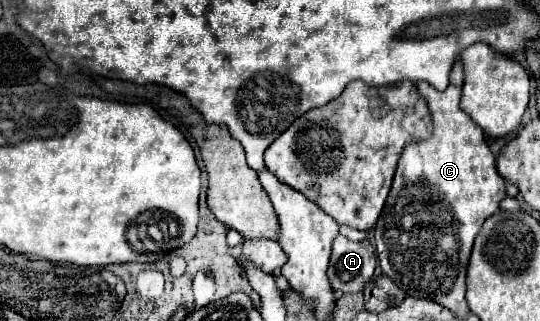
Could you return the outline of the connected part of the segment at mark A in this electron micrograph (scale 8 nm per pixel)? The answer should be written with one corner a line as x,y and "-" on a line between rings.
342,235
334,239
328,277
334,291
358,293
372,279
376,249
368,241
350,241

